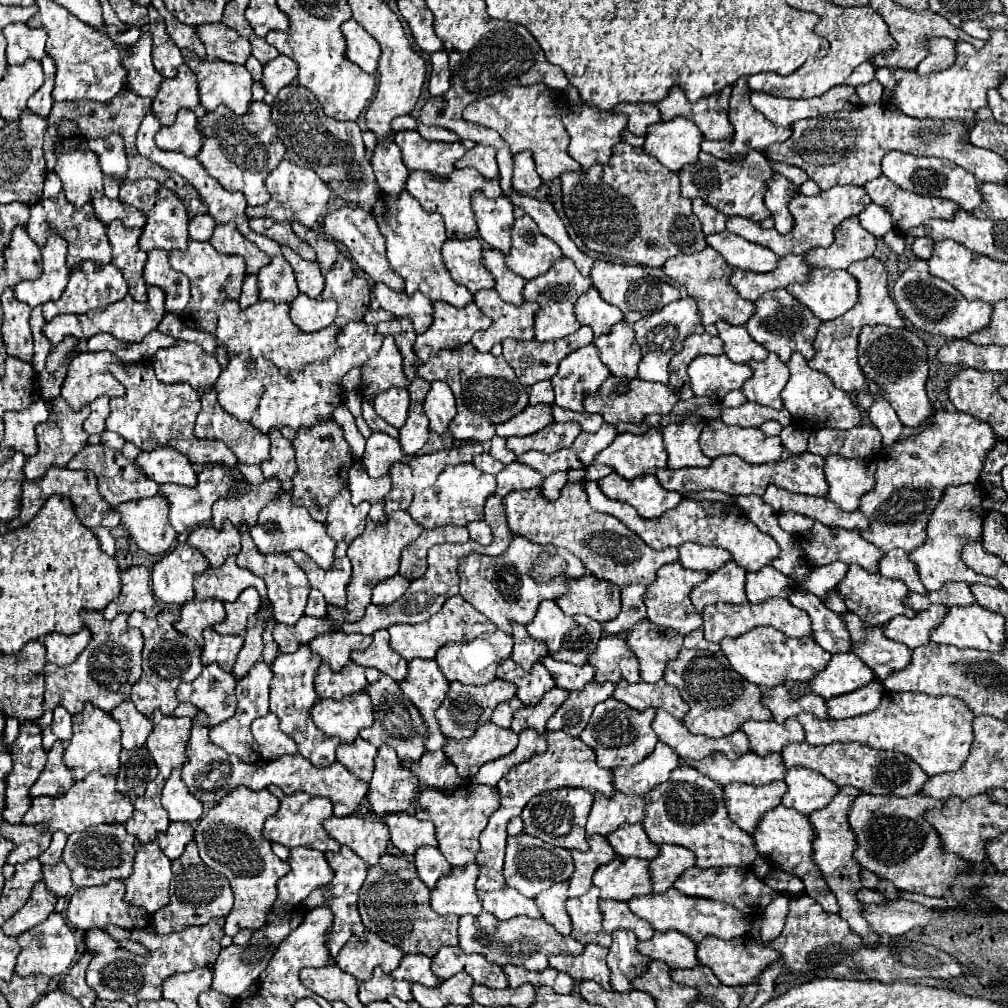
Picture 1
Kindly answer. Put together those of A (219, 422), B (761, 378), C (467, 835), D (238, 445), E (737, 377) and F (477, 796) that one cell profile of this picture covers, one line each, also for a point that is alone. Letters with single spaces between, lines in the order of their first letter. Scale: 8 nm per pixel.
A D
B
C F
E

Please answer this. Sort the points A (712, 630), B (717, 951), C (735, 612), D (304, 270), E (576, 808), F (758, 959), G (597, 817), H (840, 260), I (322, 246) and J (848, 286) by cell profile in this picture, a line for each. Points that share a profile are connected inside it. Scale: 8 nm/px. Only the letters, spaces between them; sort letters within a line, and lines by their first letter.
A C
B F
D
E
G
H
I
J

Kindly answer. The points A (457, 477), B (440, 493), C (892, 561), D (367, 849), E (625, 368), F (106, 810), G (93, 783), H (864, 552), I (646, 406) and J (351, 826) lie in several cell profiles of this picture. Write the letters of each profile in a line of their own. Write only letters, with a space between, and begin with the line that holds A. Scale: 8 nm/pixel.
A B
C
D J
E
F G
H
I

